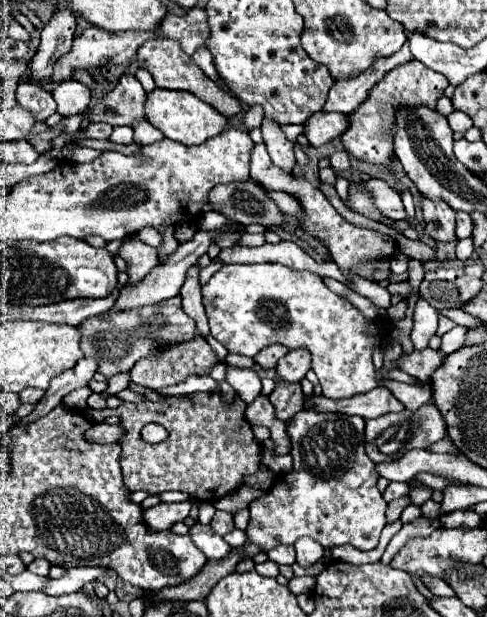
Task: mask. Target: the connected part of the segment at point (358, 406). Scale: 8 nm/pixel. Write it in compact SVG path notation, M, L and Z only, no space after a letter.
M375 387L367 393L349 397L349 399L327 399L327 397L315 397L313 399L315 411L333 411L333 413L347 413L347 415L359 415L363 419L381 417L387 413L403 411L403 403L385 387Z

